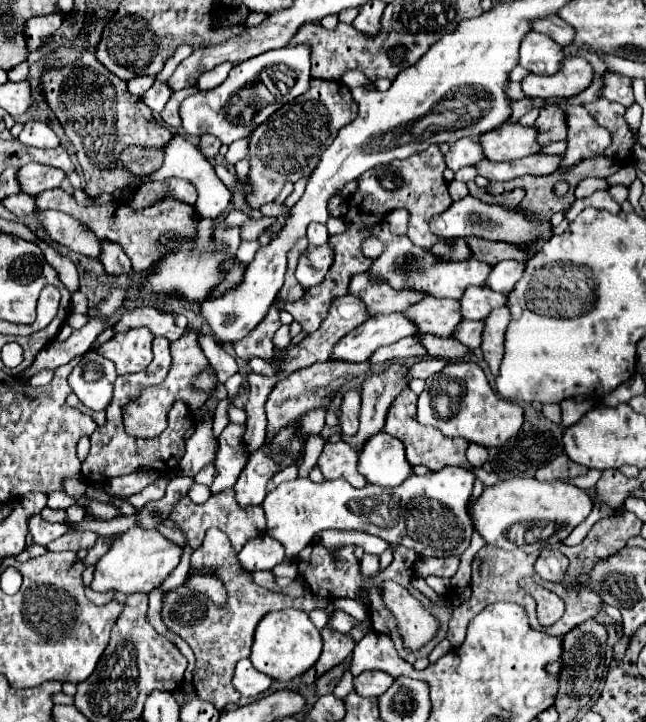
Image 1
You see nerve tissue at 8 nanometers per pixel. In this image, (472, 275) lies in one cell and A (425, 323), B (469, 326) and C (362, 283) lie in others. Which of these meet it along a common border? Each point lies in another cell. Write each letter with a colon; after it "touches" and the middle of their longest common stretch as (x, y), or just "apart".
A: touches (443, 297)
B: apart
C: touches (393, 286)

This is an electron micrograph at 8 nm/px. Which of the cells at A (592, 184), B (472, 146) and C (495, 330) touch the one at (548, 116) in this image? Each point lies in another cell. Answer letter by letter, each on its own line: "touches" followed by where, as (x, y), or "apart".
A: apart
B: apart
C: apart

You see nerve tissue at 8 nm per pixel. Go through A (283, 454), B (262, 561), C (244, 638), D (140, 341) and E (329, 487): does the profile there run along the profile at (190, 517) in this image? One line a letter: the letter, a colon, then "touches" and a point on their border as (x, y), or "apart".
A: touches (240, 503)
B: touches (250, 539)
C: touches (222, 532)
D: apart
E: touches (265, 517)

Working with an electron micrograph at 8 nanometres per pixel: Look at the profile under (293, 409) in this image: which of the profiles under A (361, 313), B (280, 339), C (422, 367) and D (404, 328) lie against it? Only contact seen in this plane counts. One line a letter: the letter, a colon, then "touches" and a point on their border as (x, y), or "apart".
A: touches (307, 366)
B: apart
C: apart
D: touches (349, 360)

